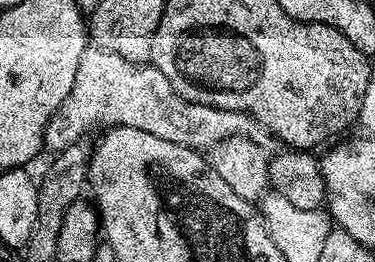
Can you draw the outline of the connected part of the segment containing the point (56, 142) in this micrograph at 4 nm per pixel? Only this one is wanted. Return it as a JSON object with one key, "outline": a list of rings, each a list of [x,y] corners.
{"outline":[[[89,45],[82,53],[82,61],[78,63],[70,97],[66,97],[46,125],[45,148],[52,153],[66,149],[66,145],[74,145],[95,127],[133,127],[178,145],[211,149],[224,139],[248,135],[254,123],[241,111],[227,111],[182,98],[157,67],[137,65],[126,61],[126,57],[118,57],[118,53],[110,49]]]}

